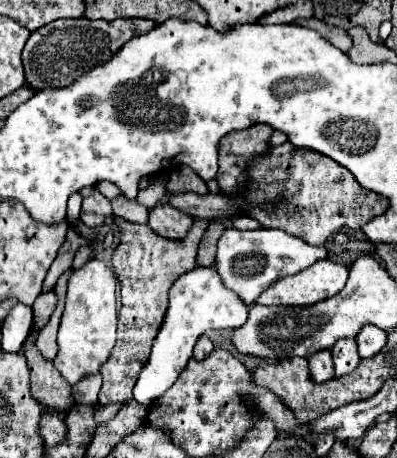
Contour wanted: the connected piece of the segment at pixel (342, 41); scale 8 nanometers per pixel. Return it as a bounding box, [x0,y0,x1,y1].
[295,17,351,53]

